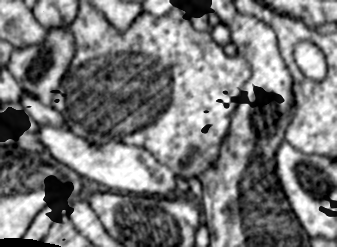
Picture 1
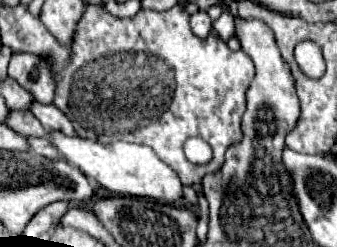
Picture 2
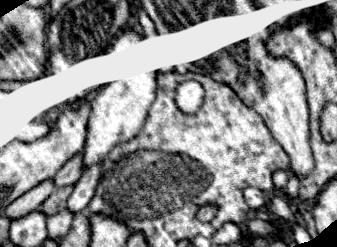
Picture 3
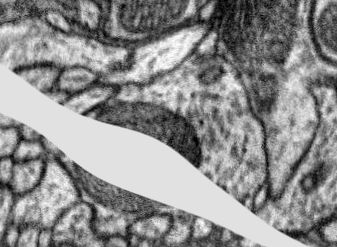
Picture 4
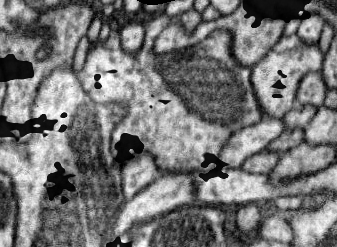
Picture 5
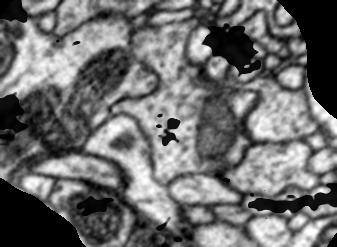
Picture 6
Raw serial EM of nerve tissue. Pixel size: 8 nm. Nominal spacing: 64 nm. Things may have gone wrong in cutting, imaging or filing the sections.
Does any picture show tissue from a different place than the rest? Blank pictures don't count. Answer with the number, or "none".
none

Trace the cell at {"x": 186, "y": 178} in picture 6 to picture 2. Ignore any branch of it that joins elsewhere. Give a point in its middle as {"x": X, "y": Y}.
{"x": 51, "y": 119}

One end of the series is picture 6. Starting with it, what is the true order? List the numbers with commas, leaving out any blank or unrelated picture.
6, 5, 4, 3, 2, 1

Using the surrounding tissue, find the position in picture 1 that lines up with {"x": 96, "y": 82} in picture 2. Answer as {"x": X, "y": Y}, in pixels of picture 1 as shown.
{"x": 96, "y": 82}

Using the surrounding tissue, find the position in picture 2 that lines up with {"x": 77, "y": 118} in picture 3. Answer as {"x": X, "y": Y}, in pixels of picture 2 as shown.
{"x": 95, "y": 191}

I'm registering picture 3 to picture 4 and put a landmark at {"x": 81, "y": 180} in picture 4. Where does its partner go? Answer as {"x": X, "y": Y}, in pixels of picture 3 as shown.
{"x": 123, "y": 204}

